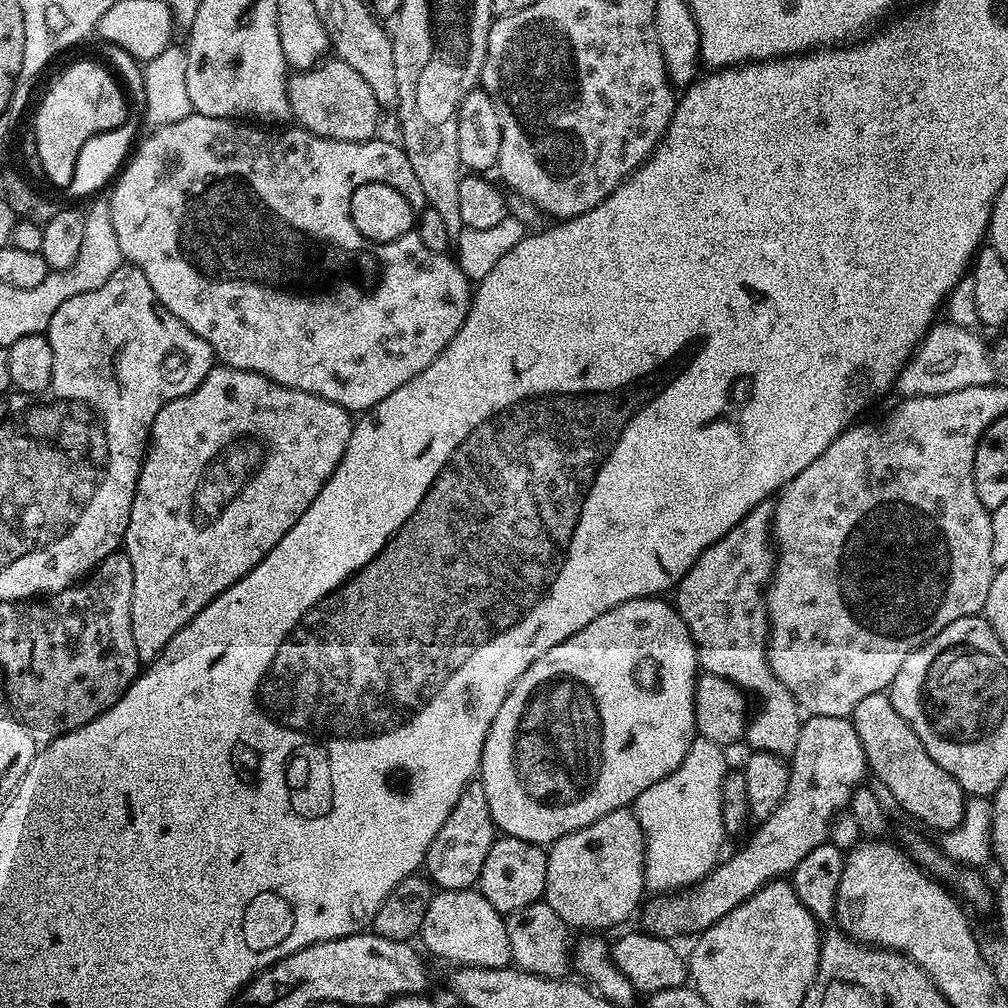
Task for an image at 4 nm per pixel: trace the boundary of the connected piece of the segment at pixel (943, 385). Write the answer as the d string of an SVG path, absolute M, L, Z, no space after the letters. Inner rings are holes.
M933 323L928 333L922 337L912 357L904 363L904 369L900 371L894 385L895 391L901 397L929 396L930 394L946 394L950 390L966 390L966 386L986 386L997 383L997 365L994 363L989 345L984 345L974 333L960 324Z

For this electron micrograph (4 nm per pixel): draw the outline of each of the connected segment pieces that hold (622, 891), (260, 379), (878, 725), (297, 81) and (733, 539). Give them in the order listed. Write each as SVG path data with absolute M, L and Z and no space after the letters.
M631 807L614 810L610 814L598 818L594 822L590 822L590 826L582 826L570 834L558 838L547 849L547 853L548 865L546 866L546 886L544 887L542 900L543 903L550 906L550 910L554 910L554 914L558 914L558 918L562 918L562 922L567 924L569 929L576 930L576 928L584 928L580 930L604 930L600 928L612 928L615 924L620 924L623 920L630 919L632 911L634 911L636 907L636 911L641 907L642 901L646 896L646 885L644 882L644 831L638 822L635 811L633 811Z
M213 366L210 374L190 394L182 398L174 398L162 410L158 410L158 418L152 423L152 435L148 437L148 447L144 453L144 462L140 465L140 477L136 483L134 502L130 506L130 518L126 526L123 552L130 558L130 566L134 566L134 594L132 595L132 629L134 630L134 650L138 650L138 658L142 662L151 662L160 655L160 651L216 596L222 595L227 588L234 586L254 566L258 566L282 542L282 538L306 514L310 502L318 498L322 486L334 474L338 462L342 462L342 454L346 454L346 446L350 442L350 434L354 423L353 413L342 406L330 402L326 398L318 398L314 394L306 394L302 390L287 388L275 384L257 372L247 372L227 366Z
M887 691L866 694L866 698L862 698L858 706L854 706L850 719L858 734L858 742L862 742L862 750L868 759L869 773L874 777L875 783L883 784L894 794L894 802L899 811L902 810L906 815L913 816L918 823L925 824L920 825L925 829L933 828L936 834L952 831L959 826L964 814L966 793L962 786L958 786L958 782L954 782L954 778L950 778L950 774L946 774L946 770L942 770L942 766L938 766L938 762L934 762L934 758L930 758L930 754L926 754L922 738L918 738L910 722L906 722L906 718L902 718L902 714L894 710Z
M325 58L315 68L305 68L289 75L288 101L292 111L291 119L306 132L324 136L327 140L345 140L362 142L371 140L377 135L376 127L380 124L382 105L370 90L369 83L353 67L337 58Z
M768 502L754 506L754 510L750 510L742 522L735 524L722 539L711 544L696 559L694 566L690 566L680 583L675 585L674 607L680 613L682 622L686 622L688 633L696 643L697 665L707 675L721 676L737 684L745 693L757 692L760 695L760 709L751 713L742 737L743 743L748 743L752 752L769 752L781 758L790 758L794 754L794 746L798 746L802 709L790 690L778 682L768 661L768 609L764 606L764 593L768 581L772 579L777 557L771 533L772 510L773 505Z

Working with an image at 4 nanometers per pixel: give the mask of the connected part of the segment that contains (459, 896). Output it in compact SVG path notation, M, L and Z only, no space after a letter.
M479 890L437 891L426 910L419 939L428 947L429 957L453 960L453 965L465 968L506 968L512 964L510 938L506 934L505 917Z

